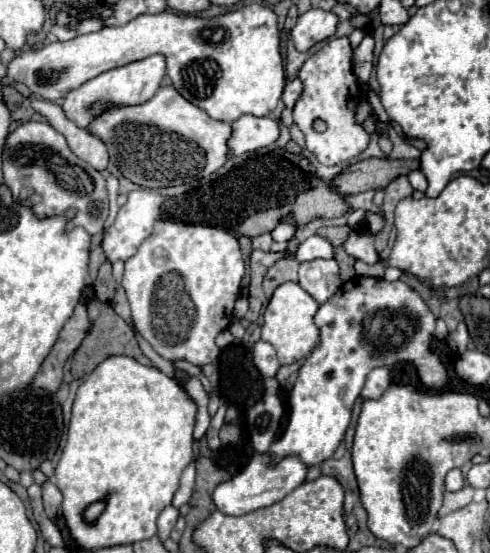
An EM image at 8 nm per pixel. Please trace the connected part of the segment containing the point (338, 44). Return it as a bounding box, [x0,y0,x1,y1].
[294,38,370,166]

